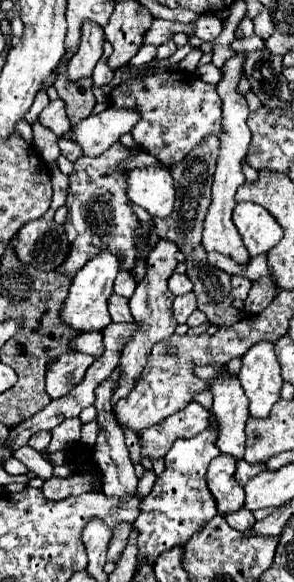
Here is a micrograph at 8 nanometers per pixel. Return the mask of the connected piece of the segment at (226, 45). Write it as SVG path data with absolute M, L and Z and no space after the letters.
M226 20L224 22L224 30L220 32L220 36L216 36L210 44L212 44L212 64L216 68L224 68L226 60L230 60L234 56L232 50L232 42L236 38L236 28L240 22L234 20Z

